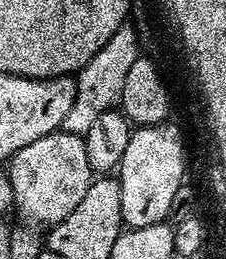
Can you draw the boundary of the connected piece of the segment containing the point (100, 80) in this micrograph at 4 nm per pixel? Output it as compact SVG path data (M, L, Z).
M131 25L119 27L117 33L113 33L113 37L109 37L109 41L101 45L99 52L77 72L77 97L73 101L73 109L69 109L69 117L65 117L62 130L86 136L89 125L93 125L93 121L97 121L101 113L112 110L119 103L121 89L125 89L125 77L133 66L133 61L139 58L141 51L138 33Z

